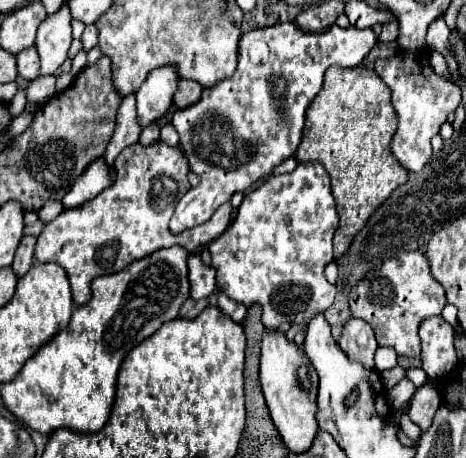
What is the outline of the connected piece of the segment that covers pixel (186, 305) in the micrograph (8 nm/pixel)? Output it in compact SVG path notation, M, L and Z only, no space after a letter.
M189 298L187 302L183 302L183 306L179 310L179 318L187 318L187 320L195 318L195 316L201 314L203 308L207 308L207 304L209 304L207 300L193 300L193 298Z

